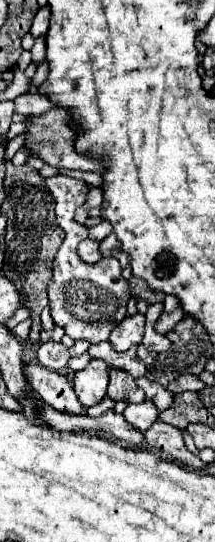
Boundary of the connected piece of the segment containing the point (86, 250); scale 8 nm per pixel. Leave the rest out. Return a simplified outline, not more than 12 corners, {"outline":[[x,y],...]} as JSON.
{"outline":[[89,239],[79,243],[77,253],[85,263],[97,263],[99,243]]}

